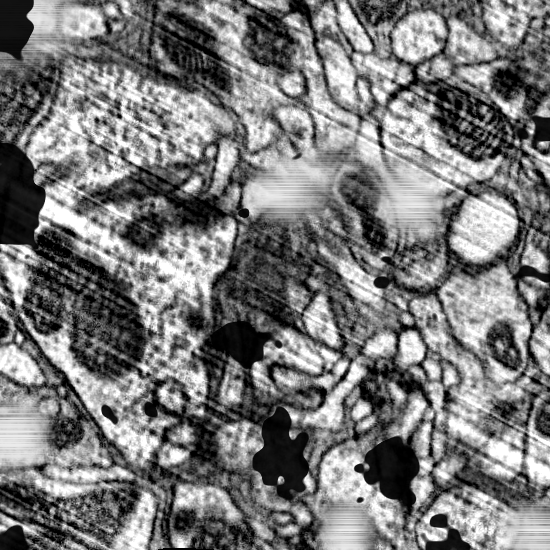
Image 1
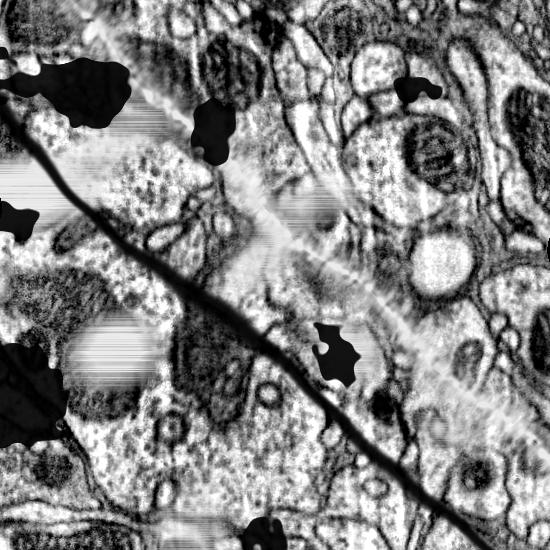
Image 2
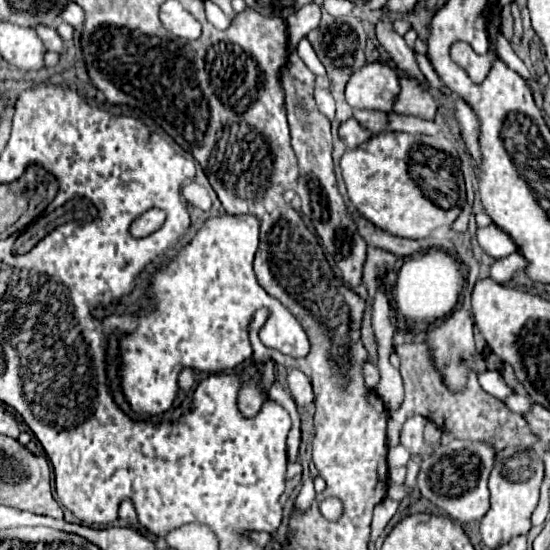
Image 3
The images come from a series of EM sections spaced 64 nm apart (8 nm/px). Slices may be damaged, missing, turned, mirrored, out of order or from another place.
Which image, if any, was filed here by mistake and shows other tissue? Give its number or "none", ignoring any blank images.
none

